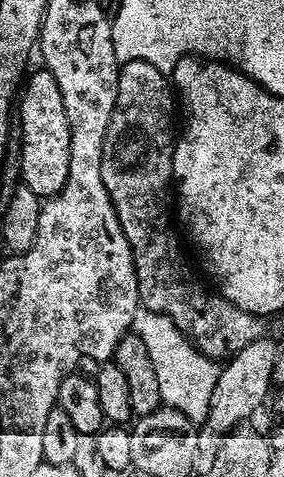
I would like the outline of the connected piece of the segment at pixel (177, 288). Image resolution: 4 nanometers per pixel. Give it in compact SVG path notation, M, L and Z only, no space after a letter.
M131 60L130 62L120 63L117 71L117 95L115 96L115 112L111 112L111 124L107 124L107 136L105 137L105 147L103 148L103 184L107 184L107 192L111 196L111 204L115 208L115 212L119 216L119 224L123 228L123 236L127 236L127 244L133 253L133 263L135 264L135 280L137 281L137 296L140 305L146 310L167 316L181 329L181 333L190 339L194 346L201 353L214 360L225 360L232 355L236 355L241 349L251 344L253 341L259 341L266 337L265 330L266 319L264 317L252 314L251 312L243 312L243 308L239 308L235 304L231 304L231 300L227 300L219 292L208 290L195 275L189 274L189 266L185 263L185 258L181 255L181 242L177 239L177 234L173 231L171 223L165 219L165 213L168 212L169 206L171 210L171 183L173 182L173 148L175 145L175 130L173 134L173 102L175 106L175 90L171 85L170 79L167 77L166 71L155 68L155 64L147 64L147 60Z

